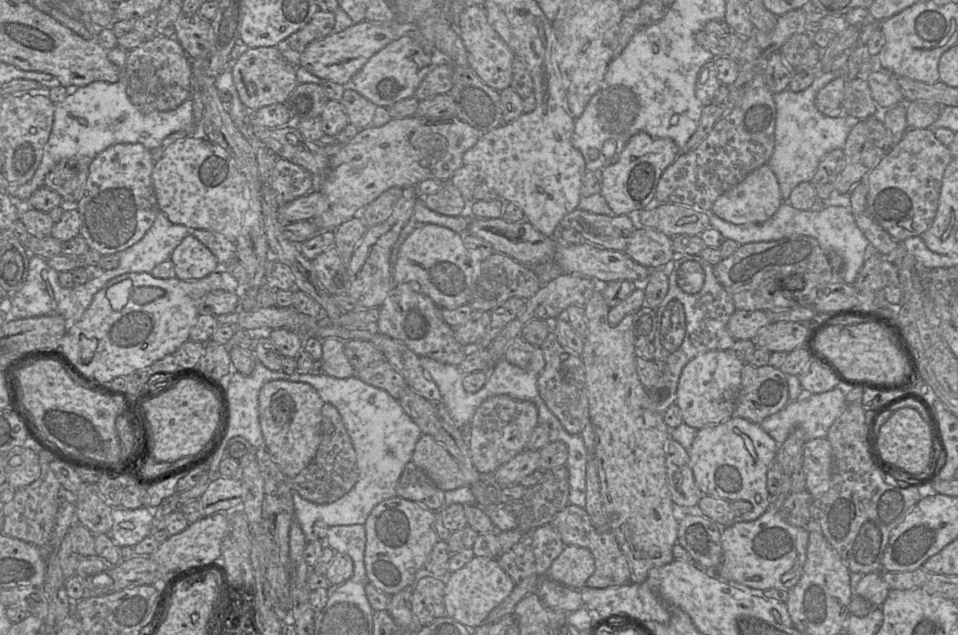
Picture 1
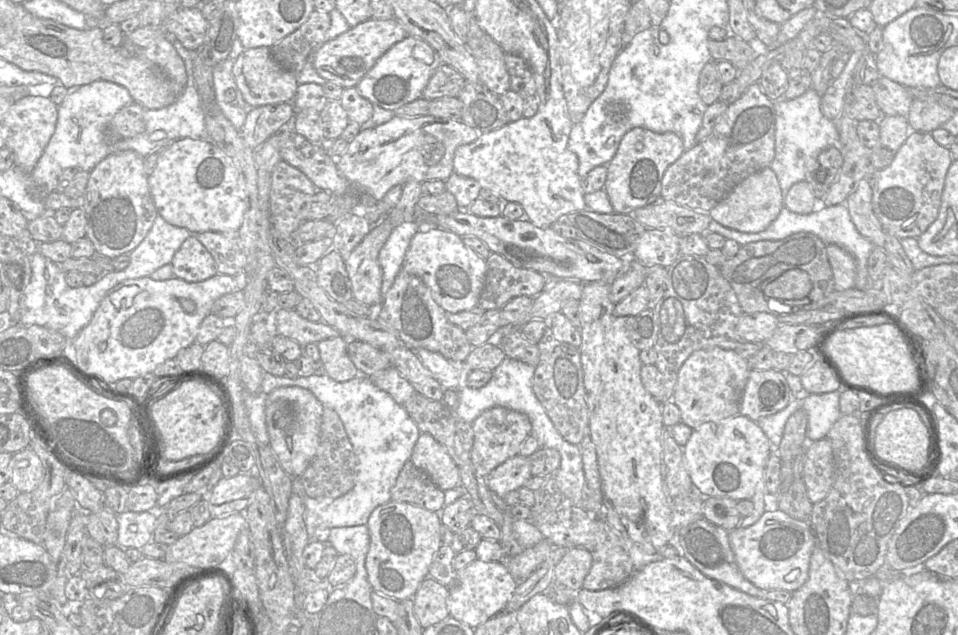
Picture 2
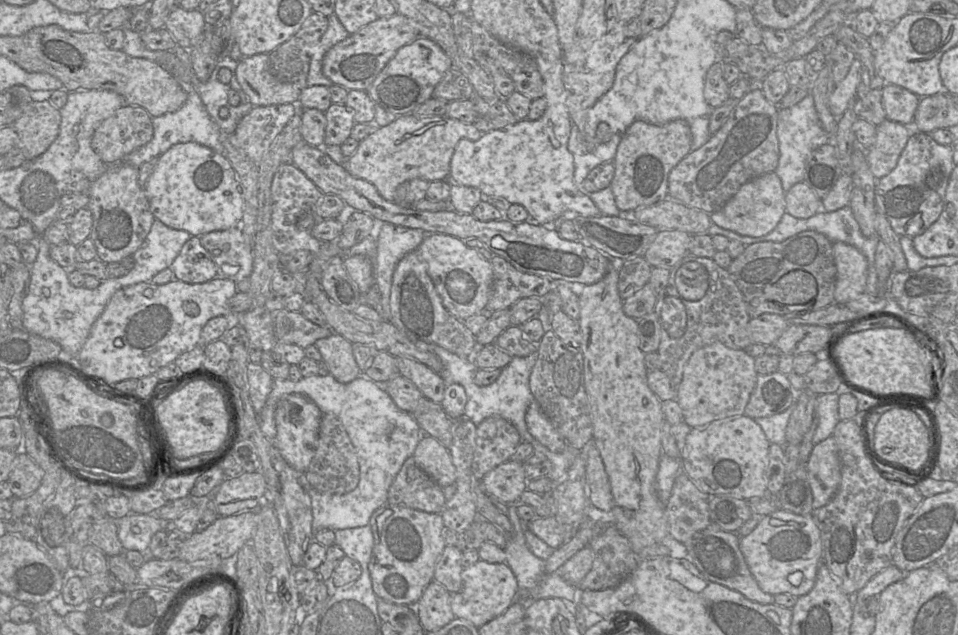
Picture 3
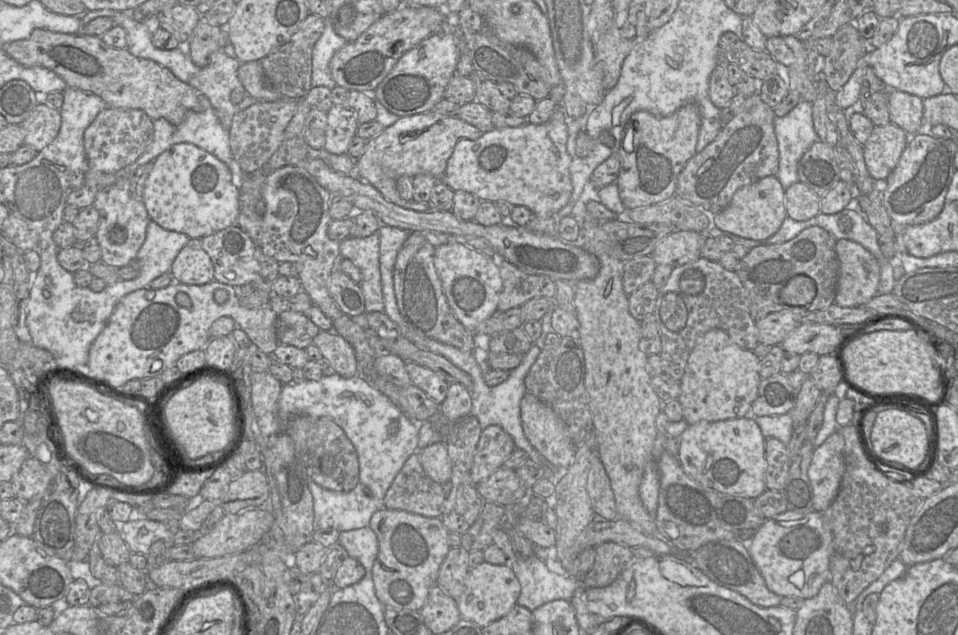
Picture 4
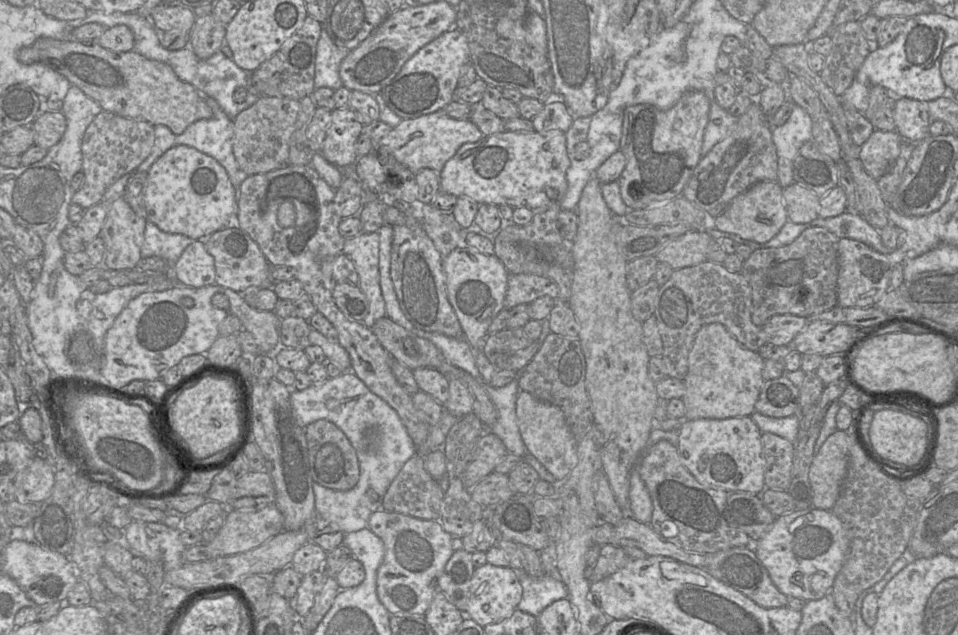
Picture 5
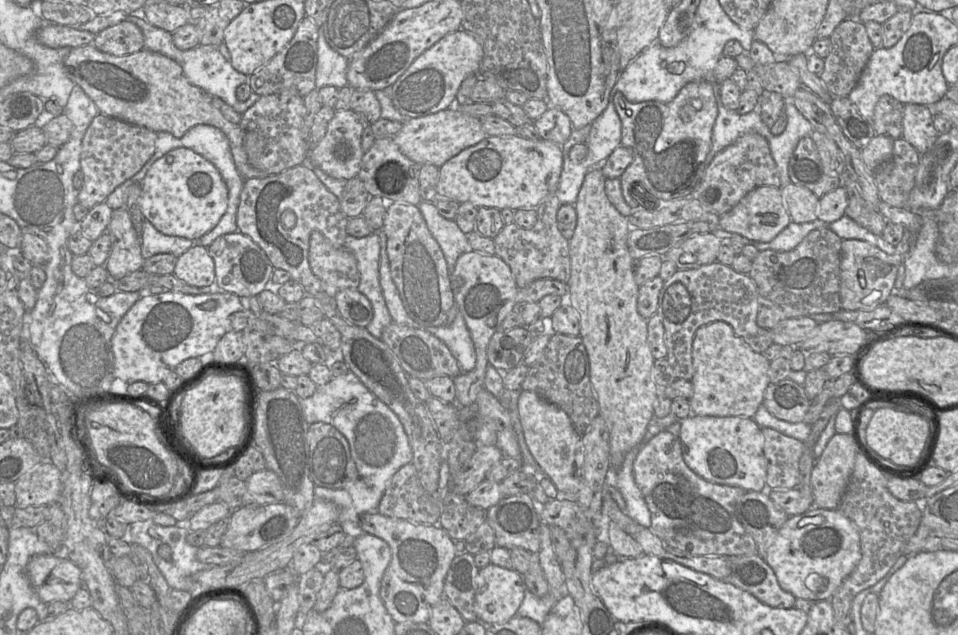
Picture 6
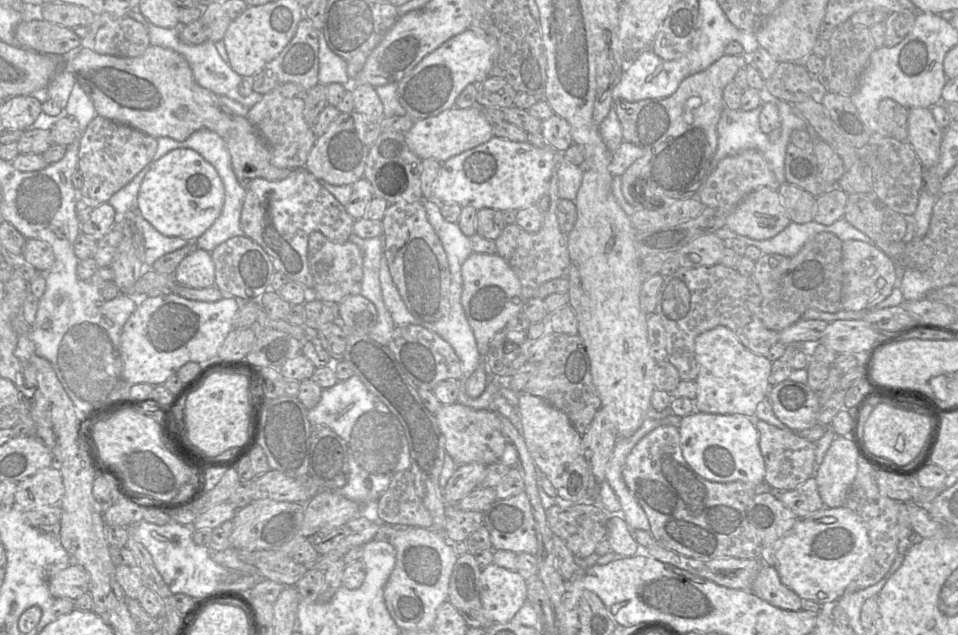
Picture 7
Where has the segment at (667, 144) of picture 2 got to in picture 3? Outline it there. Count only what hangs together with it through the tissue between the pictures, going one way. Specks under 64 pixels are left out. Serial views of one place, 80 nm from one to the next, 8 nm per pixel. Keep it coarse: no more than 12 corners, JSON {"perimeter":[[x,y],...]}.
{"perimeter":[[684,120],[633,122],[613,160],[619,210],[669,198],[691,152]]}

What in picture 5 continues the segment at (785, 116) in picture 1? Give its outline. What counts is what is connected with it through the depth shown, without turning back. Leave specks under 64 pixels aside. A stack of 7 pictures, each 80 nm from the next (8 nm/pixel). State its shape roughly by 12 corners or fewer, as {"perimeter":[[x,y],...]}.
{"perimeter":[[794,105],[787,122],[771,126],[777,182],[794,183],[793,163],[812,138],[813,120]]}

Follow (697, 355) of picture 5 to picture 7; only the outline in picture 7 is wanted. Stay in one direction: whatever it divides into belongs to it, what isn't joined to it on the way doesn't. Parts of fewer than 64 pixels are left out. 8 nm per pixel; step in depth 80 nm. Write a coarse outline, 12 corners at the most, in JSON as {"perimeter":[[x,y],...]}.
{"perimeter":[[716,326],[697,336],[695,410],[755,418],[772,362]]}

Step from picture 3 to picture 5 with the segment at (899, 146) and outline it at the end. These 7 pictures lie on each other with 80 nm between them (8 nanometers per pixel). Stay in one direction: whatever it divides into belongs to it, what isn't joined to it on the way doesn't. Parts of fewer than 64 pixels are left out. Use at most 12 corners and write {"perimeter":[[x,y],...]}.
{"perimeter":[[875,129],[860,147],[860,160],[875,180],[899,156],[897,131]]}

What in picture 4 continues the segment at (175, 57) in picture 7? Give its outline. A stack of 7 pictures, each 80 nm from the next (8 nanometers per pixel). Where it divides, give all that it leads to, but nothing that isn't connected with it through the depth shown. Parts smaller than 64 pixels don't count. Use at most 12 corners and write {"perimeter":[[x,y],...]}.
{"perimeter":[[99,36],[4,45],[107,107],[173,125],[203,106],[168,68]]}

